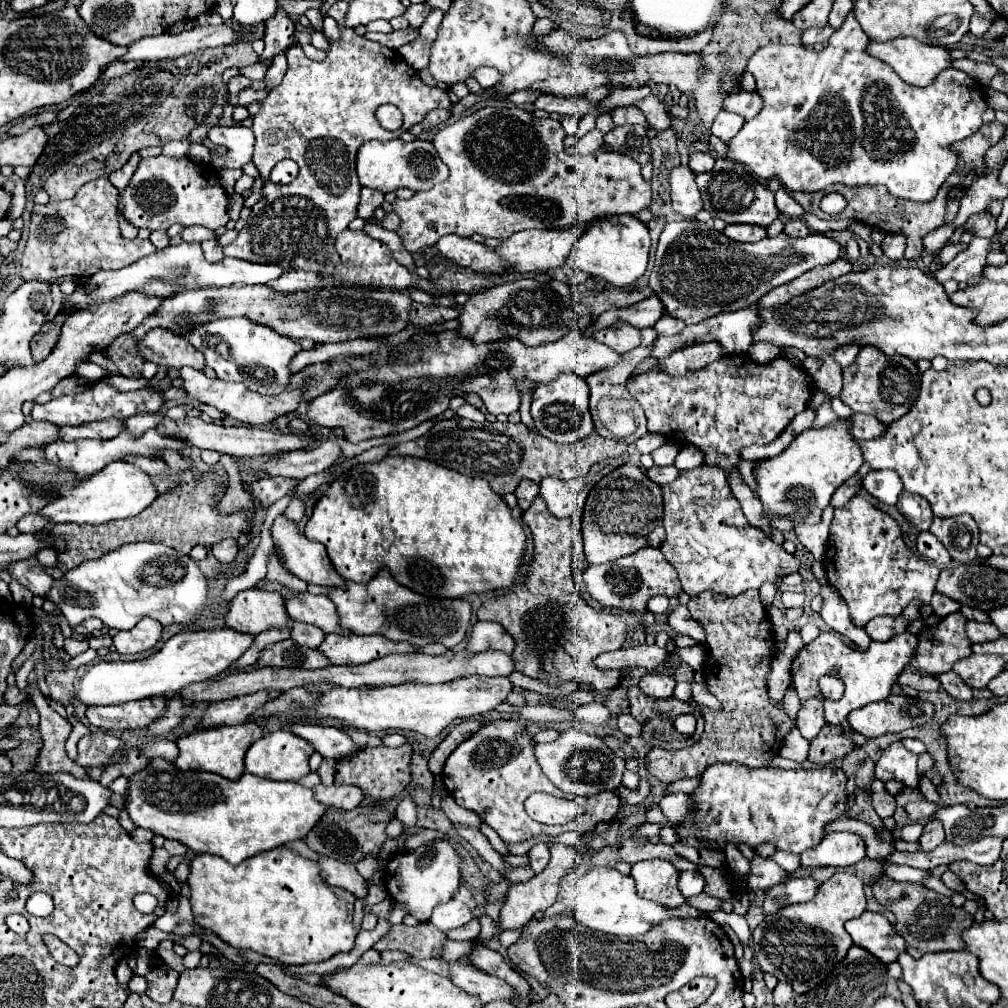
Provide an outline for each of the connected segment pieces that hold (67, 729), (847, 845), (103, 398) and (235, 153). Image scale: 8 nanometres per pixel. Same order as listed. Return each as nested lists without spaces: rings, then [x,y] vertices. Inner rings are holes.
[[[29,686],[27,692],[29,692],[29,700],[33,702],[33,706],[37,708],[41,716],[39,730],[41,730],[41,738],[45,740],[45,746],[41,748],[33,770],[37,772],[73,772],[73,776],[87,776],[87,772],[79,764],[75,764],[65,752],[65,742],[71,734],[71,724],[47,704],[39,688]]]
[[[833,832],[813,848],[813,852],[801,854],[801,868],[813,870],[823,866],[849,868],[865,858],[865,844],[861,836],[853,832]]]
[[[105,380],[95,382],[93,386],[89,386],[83,392],[77,394],[69,394],[69,396],[59,396],[49,400],[47,404],[35,404],[31,416],[35,420],[49,420],[57,426],[79,426],[85,422],[93,422],[93,420],[103,420],[103,418],[119,418],[119,420],[127,420],[135,414],[143,414],[143,412],[157,412],[163,406],[165,400],[137,400],[137,390],[135,392],[117,392],[113,390]]]
[[[213,126],[207,138],[215,146],[227,148],[225,158],[211,158],[215,168],[243,168],[253,156],[253,132],[245,126]]]

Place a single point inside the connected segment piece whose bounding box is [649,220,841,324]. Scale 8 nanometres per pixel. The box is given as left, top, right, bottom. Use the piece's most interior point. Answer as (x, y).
(699, 273)

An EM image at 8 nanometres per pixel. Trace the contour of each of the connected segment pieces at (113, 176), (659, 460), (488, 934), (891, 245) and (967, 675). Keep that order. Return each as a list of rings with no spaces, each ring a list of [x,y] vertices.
[[[135,152],[135,154],[131,154],[129,162],[127,162],[123,168],[119,168],[119,170],[115,170],[115,172],[111,172],[111,174],[109,174],[111,184],[115,184],[119,192],[129,184],[129,180],[131,180],[131,176],[135,174],[135,170],[137,170],[137,166],[139,166],[139,162],[141,162],[141,156],[139,156],[139,152]]]
[[[665,444],[661,448],[657,448],[651,456],[655,460],[657,466],[671,466],[675,462],[675,456],[679,454],[679,446],[675,444]]]
[[[483,914],[481,918],[479,918],[479,922],[481,922],[481,934],[479,934],[479,942],[487,942],[487,940],[491,940],[493,936],[495,936],[495,930],[497,930],[497,924],[495,924],[495,920],[491,920],[487,914]]]
[[[885,234],[881,250],[891,260],[901,260],[905,252],[905,236],[903,234]]]
[[[971,654],[965,660],[959,660],[953,670],[971,686],[971,688],[987,688],[989,680],[1001,674],[1007,666],[1005,656],[989,656],[989,654]]]

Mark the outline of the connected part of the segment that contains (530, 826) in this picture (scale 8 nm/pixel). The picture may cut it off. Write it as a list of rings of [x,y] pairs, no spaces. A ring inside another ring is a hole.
[[[525,720],[485,722],[471,738],[467,738],[463,744],[459,744],[457,750],[453,750],[453,754],[447,758],[445,770],[443,770],[443,782],[445,782],[447,792],[455,798],[455,802],[461,808],[467,808],[467,810],[479,814],[481,820],[485,824],[489,824],[505,844],[529,840],[541,832],[545,832],[549,836],[557,836],[567,830],[575,830],[575,832],[583,834],[589,828],[593,830],[597,822],[615,818],[615,814],[619,812],[619,806],[621,806],[621,800],[613,792],[601,792],[599,796],[591,796],[591,798],[573,798],[573,796],[561,792],[553,782],[549,782],[549,778],[541,772],[541,766],[535,760],[533,736],[527,734]],[[535,792],[545,792],[545,794],[551,794],[557,798],[575,800],[575,802],[583,804],[587,812],[573,818],[565,826],[547,826],[547,824],[533,822],[527,816],[523,802],[527,800],[527,796],[531,796]]]

